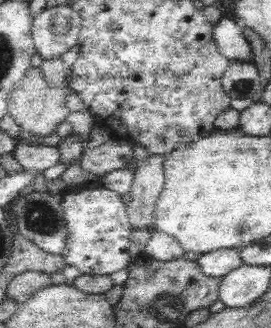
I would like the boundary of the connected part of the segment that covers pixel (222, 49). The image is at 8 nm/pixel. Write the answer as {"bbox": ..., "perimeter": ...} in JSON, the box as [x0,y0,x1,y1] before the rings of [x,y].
{"bbox":[212,18,254,64],"perimeter":[[[220,18],[212,26],[212,38],[214,38],[214,44],[218,46],[218,54],[222,54],[230,64],[254,60],[252,46],[248,44],[242,32],[244,32],[242,24],[230,18]]]}

